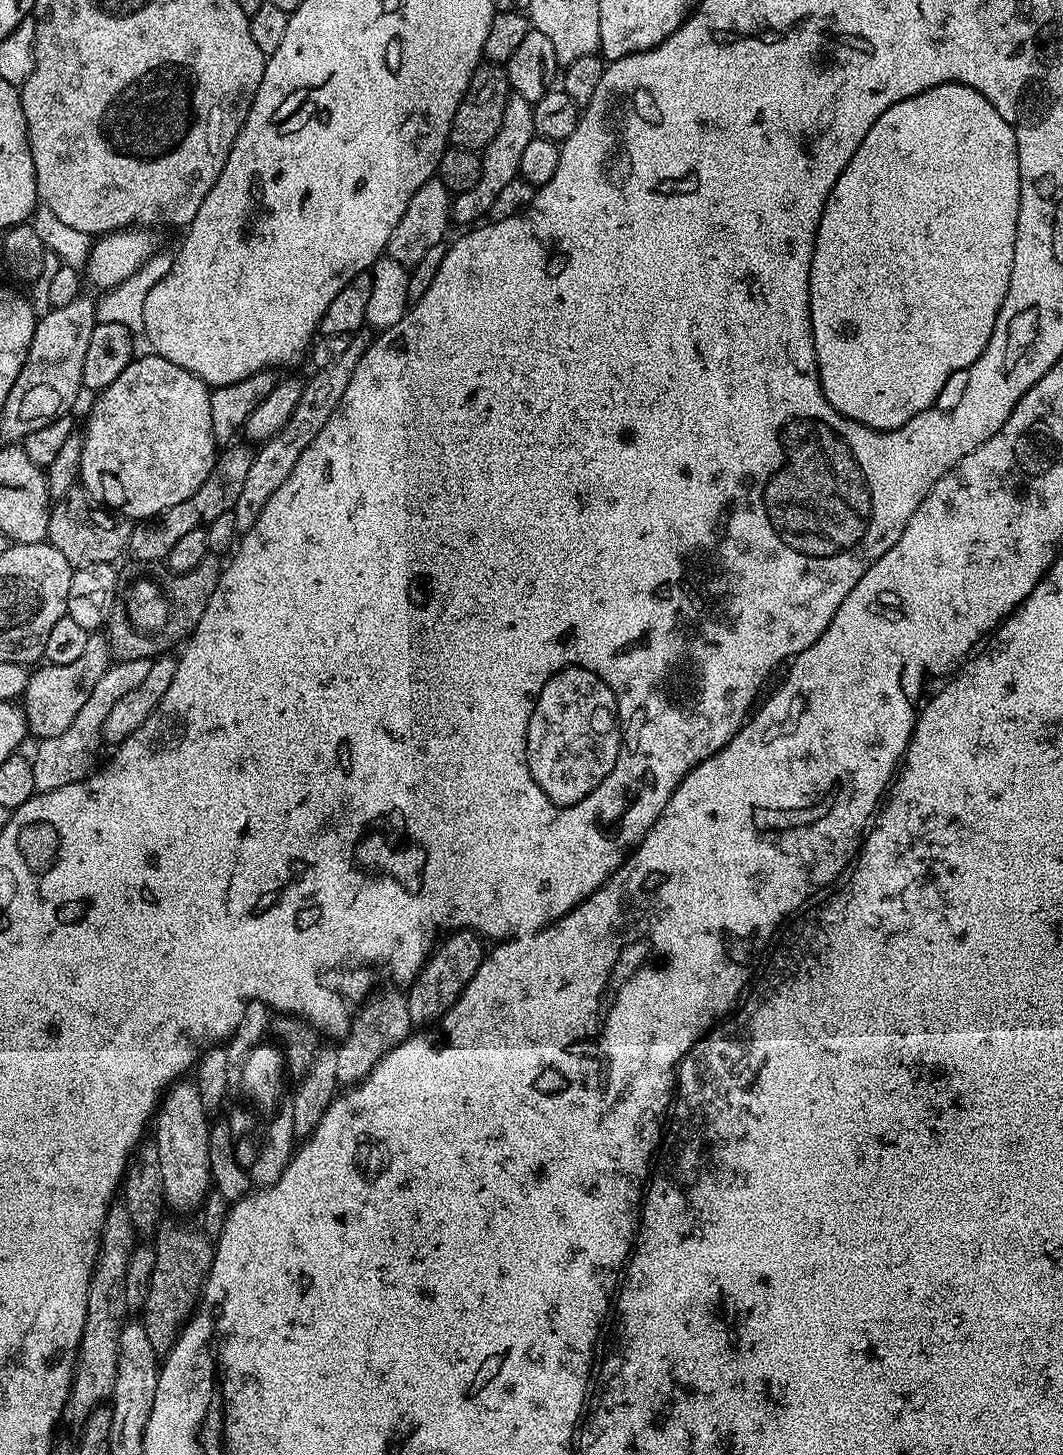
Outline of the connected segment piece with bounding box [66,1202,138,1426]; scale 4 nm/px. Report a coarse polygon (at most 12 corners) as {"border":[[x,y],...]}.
{"border":[[123,1203],[102,1226],[66,1416],[111,1401],[138,1233]]}

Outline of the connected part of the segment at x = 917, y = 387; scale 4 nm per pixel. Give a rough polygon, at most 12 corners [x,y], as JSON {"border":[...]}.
{"border":[[978,90],[886,110],[838,174],[852,300],[822,394],[937,403],[1014,270],[1016,130]]}

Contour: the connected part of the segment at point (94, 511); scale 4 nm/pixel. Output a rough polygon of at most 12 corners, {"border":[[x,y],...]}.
{"border":[[77,486],[48,513],[73,569],[125,555],[134,524]]}

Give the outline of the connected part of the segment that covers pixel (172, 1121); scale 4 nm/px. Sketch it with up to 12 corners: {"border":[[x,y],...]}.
{"border":[[188,1078],[154,1117],[164,1202],[199,1209],[213,1187],[208,1116]]}

